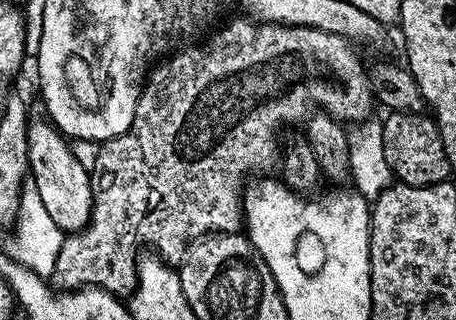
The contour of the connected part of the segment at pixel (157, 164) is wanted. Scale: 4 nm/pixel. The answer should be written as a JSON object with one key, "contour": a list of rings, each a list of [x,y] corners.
{"contour":[[[255,19],[246,20],[231,21],[224,29],[216,28],[206,38],[208,41],[204,45],[199,45],[200,43],[188,44],[186,47],[172,52],[166,59],[160,60],[150,70],[149,76],[139,94],[139,102],[137,103],[137,111],[133,115],[133,123],[121,135],[117,135],[111,141],[102,142],[99,145],[99,158],[94,163],[94,168],[96,170],[99,169],[99,177],[97,173],[98,188],[95,189],[95,202],[91,208],[91,218],[84,229],[64,236],[61,243],[61,251],[57,251],[57,263],[53,267],[49,278],[50,284],[56,290],[74,291],[84,287],[98,287],[104,289],[107,293],[116,295],[130,295],[134,293],[137,284],[139,245],[152,245],[155,248],[152,250],[162,257],[164,261],[179,263],[182,261],[187,249],[192,245],[193,239],[202,238],[208,234],[238,234],[240,232],[241,226],[245,221],[241,200],[245,192],[243,176],[246,173],[260,172],[259,174],[262,174],[264,171],[267,171],[262,171],[262,169],[269,168],[274,161],[276,164],[277,146],[281,141],[279,128],[282,125],[295,127],[293,125],[297,124],[298,121],[299,124],[306,122],[307,118],[320,107],[322,112],[344,123],[350,123],[350,121],[362,123],[372,116],[371,101],[373,105],[373,90],[371,78],[365,65],[363,69],[362,59],[355,54],[356,46],[348,41],[346,37],[326,33],[320,29],[310,29],[304,25],[273,25],[260,23]]]}

